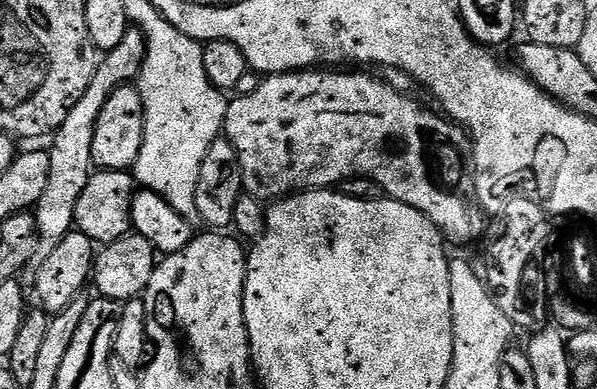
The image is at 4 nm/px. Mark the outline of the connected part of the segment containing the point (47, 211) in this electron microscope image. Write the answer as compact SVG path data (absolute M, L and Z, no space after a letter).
M135 27L129 28L128 33L122 35L122 43L118 43L118 47L99 58L94 75L90 79L90 87L86 87L86 95L82 95L82 99L78 99L78 103L70 107L66 123L62 123L62 127L58 127L51 138L52 149L47 150L50 179L46 179L46 191L42 191L42 199L34 210L38 249L41 254L54 251L54 247L58 247L58 243L62 243L62 239L66 239L66 235L73 232L78 198L94 172L92 144L98 115L102 115L102 107L106 107L110 95L118 87L135 82L139 78L145 55L144 34Z

